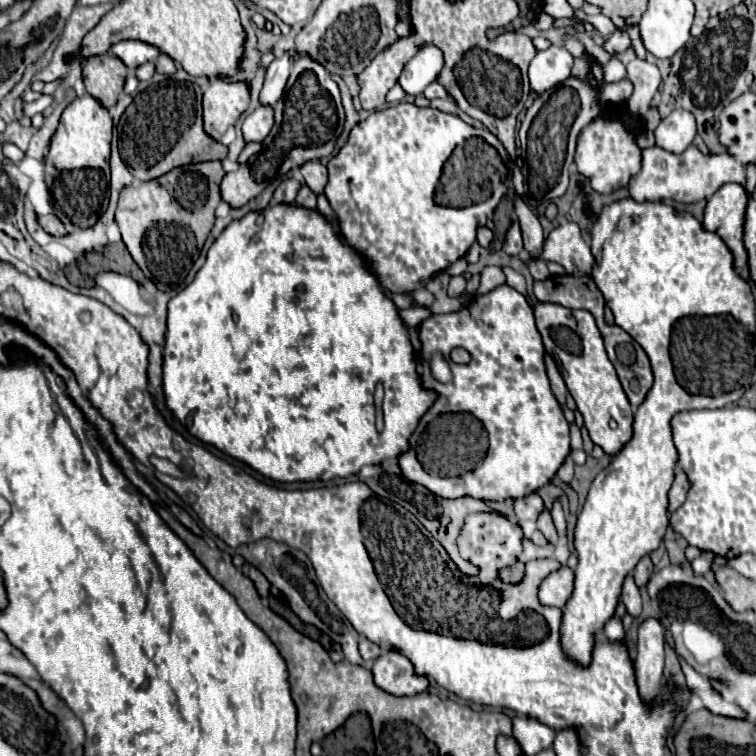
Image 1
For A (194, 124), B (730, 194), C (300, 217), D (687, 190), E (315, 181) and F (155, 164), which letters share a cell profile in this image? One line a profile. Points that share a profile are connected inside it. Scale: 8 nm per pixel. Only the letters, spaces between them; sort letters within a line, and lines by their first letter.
A F
B
C
D
E

